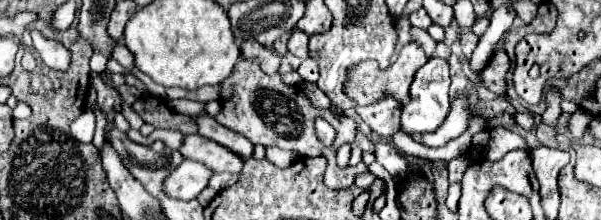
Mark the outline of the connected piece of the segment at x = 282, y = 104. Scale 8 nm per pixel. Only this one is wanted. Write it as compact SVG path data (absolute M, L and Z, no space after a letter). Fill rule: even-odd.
M241 60L233 74L221 84L221 100L223 100L223 110L221 114L215 116L215 120L233 130L243 134L249 142L253 144L261 144L261 146L277 146L283 150L293 150L301 156L325 156L329 166L325 172L325 184L329 188L349 188L353 184L353 180L357 174L368 171L364 163L356 166L350 166L350 171L339 168L335 162L335 154L337 148L341 144L353 142L355 140L355 132L357 132L357 124L353 118L347 118L343 114L335 114L335 110L319 110L315 108L309 98L303 94L303 90L297 90L295 86L287 86L279 80L279 74L265 74L261 72L259 64L253 60ZM313 118L325 118L327 122L331 122L331 126L337 130L337 138L331 146L323 146L319 142L319 138L313 134Z

